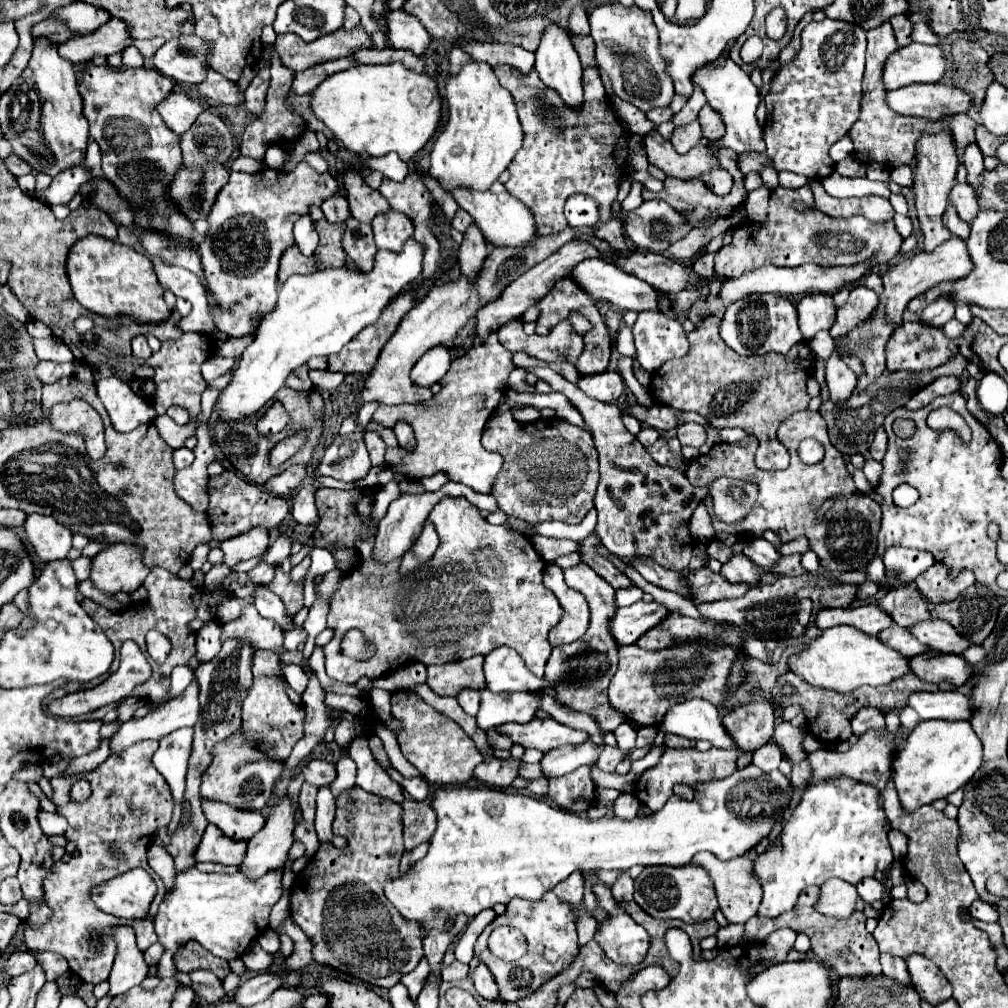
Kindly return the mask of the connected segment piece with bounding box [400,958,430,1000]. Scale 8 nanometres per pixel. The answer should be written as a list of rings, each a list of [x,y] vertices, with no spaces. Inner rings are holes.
[[[422,958],[422,960],[420,960],[420,964],[418,964],[412,972],[404,974],[404,978],[400,980],[400,982],[408,988],[408,994],[410,994],[410,998],[412,998],[412,1000],[416,1000],[416,998],[418,998],[418,994],[420,994],[420,990],[422,990],[422,986],[424,986],[424,982],[426,982],[428,972],[430,972],[430,966],[428,966],[426,958]]]

